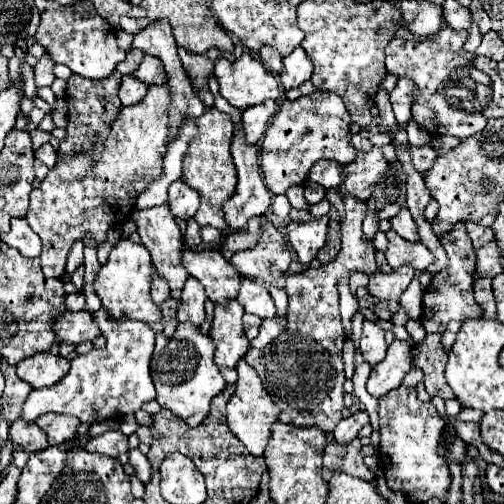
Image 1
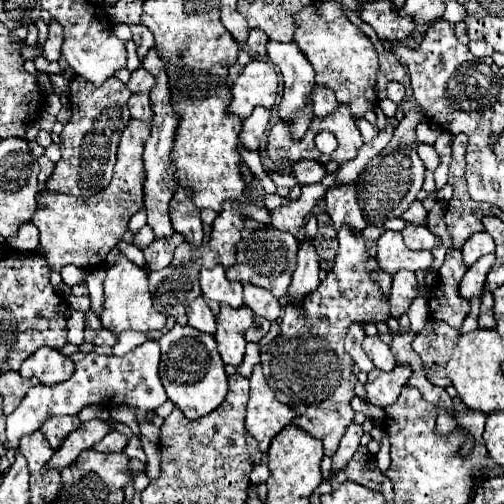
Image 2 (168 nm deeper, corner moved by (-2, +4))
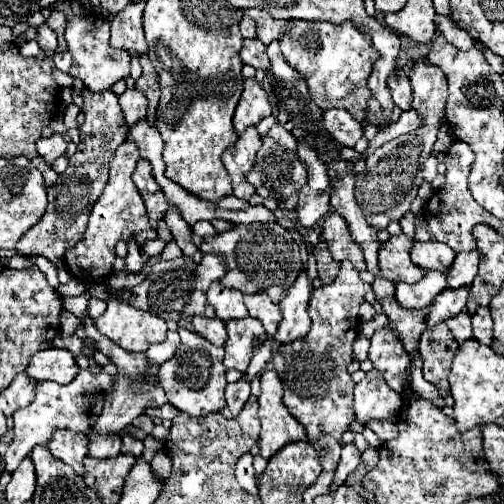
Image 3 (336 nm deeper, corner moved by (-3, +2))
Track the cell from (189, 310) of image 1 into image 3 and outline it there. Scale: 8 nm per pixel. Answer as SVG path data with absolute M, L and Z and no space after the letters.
M198 316L198 318L192 318L192 324L194 324L194 330L206 338L208 342L216 344L216 346L224 346L226 338L228 338L228 332L224 328L224 322L220 322L218 318L206 318L206 316Z

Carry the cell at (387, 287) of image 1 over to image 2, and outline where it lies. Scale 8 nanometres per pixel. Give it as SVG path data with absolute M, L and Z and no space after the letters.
M399 270L397 274L393 274L393 286L391 286L391 294L389 294L391 316L399 318L401 314L405 314L411 300L417 296L419 296L419 284L417 284L415 272Z

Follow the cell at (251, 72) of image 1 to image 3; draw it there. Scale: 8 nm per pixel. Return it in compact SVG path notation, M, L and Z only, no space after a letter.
M248 78L244 82L244 92L240 96L240 102L236 106L232 124L238 134L242 134L248 126L256 126L262 118L272 114L272 106L268 102L268 96L260 82L256 78Z

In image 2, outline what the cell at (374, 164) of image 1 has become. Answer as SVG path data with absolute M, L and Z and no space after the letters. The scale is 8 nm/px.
M339 184L339 188L331 188L325 194L327 202L327 214L331 216L331 222L335 230L339 230L343 224L353 228L355 232L361 232L367 222L363 220L363 212L357 202L357 184Z

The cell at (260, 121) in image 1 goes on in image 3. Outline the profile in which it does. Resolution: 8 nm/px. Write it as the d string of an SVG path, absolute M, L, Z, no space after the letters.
M252 126L244 134L238 136L238 142L234 146L230 146L222 154L222 162L224 162L224 168L228 170L228 174L232 178L232 190L234 190L234 196L236 198L248 200L256 192L244 180L244 176L246 176L246 172L252 170L258 148L260 148L260 136L258 136L256 128Z

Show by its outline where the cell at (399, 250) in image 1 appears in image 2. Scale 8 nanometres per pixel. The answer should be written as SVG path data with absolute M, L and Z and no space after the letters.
M385 230L385 234L377 242L377 262L379 268L395 274L399 270L427 270L433 264L433 254L431 252L411 252L403 244L401 232Z

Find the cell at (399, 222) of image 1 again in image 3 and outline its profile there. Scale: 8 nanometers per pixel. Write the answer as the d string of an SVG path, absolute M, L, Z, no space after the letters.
M414 242L410 254L416 266L438 272L448 270L456 258L456 252L442 242Z

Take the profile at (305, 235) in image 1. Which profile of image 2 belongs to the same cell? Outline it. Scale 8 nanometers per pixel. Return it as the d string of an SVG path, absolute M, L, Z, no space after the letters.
M303 238L297 254L297 266L293 272L293 280L287 292L287 300L293 304L299 304L305 294L317 290L319 286L319 258L317 258L317 248L313 238Z

